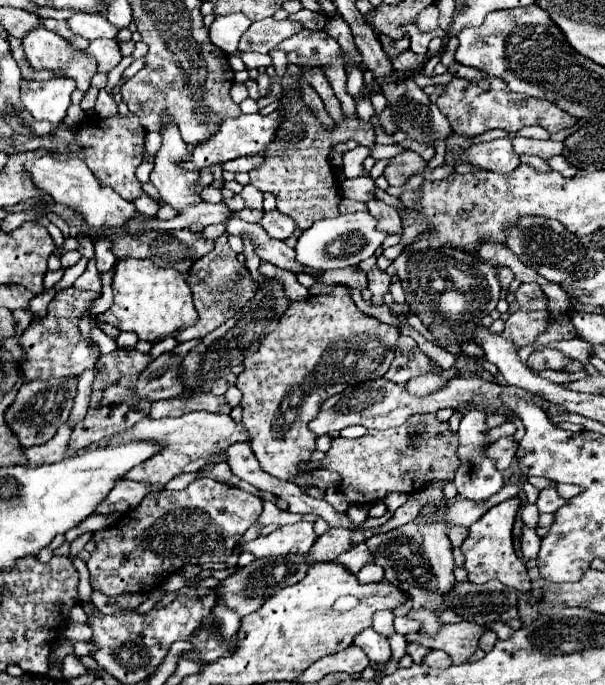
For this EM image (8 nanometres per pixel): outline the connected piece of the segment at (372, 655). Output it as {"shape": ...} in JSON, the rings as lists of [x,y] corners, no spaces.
{"shape":[[[372,627],[360,631],[356,637],[354,637],[354,643],[356,647],[360,647],[370,661],[374,663],[380,663],[380,661],[388,661],[390,659],[390,645],[388,645],[388,639],[380,633],[376,633]]]}

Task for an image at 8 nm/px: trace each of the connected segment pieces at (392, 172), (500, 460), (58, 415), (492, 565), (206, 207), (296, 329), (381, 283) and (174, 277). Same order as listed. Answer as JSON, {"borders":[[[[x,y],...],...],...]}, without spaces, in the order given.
{"borders":[[[[404,149],[402,153],[398,153],[396,157],[390,159],[390,165],[384,169],[384,177],[388,179],[390,185],[398,187],[398,185],[404,185],[412,173],[416,173],[424,167],[426,167],[426,161],[418,153]]],[[[501,437],[496,441],[496,443],[492,443],[490,445],[490,449],[488,449],[488,457],[494,457],[496,459],[496,467],[500,469],[500,471],[506,471],[508,467],[510,467],[510,463],[512,463],[512,457],[514,457],[514,453],[516,453],[516,441],[514,441],[514,437]]],[[[48,379],[48,381],[28,381],[20,387],[14,403],[4,413],[6,425],[20,441],[22,449],[28,449],[32,445],[44,445],[48,443],[56,429],[68,421],[72,399],[76,395],[76,379]]],[[[508,499],[496,507],[492,507],[484,517],[480,517],[472,527],[468,537],[462,543],[462,551],[466,555],[464,569],[468,573],[468,581],[472,583],[486,583],[498,579],[500,583],[518,589],[522,593],[530,591],[530,577],[526,573],[526,565],[522,559],[516,557],[512,547],[512,525],[514,517],[520,509],[520,499]]],[[[202,201],[202,203],[194,205],[194,207],[188,207],[182,213],[178,213],[172,221],[156,221],[156,219],[150,219],[150,221],[144,221],[144,223],[128,221],[128,229],[132,229],[132,231],[138,231],[138,227],[148,227],[148,229],[184,229],[184,227],[188,227],[192,223],[200,223],[200,225],[224,223],[232,215],[234,215],[234,211],[224,201],[220,201],[220,203]]],[[[336,285],[330,295],[294,301],[280,319],[276,331],[264,337],[254,355],[244,359],[244,371],[238,375],[236,383],[236,387],[244,395],[242,423],[250,433],[250,447],[260,461],[260,467],[282,481],[290,481],[290,477],[298,473],[298,463],[310,461],[316,435],[312,435],[312,431],[308,429],[308,421],[316,417],[324,399],[342,393],[346,387],[382,377],[394,359],[398,335],[400,333],[396,327],[384,325],[378,319],[372,319],[358,311],[348,295],[348,287],[344,285]]],[[[376,257],[362,261],[358,267],[360,271],[368,275],[368,289],[372,291],[372,305],[384,305],[384,295],[388,293],[388,287],[390,287],[390,275],[382,273],[376,267]]],[[[118,259],[114,265],[112,289],[114,303],[108,311],[98,315],[98,321],[110,323],[120,331],[134,331],[144,341],[156,343],[198,321],[190,287],[186,285],[184,275],[176,269],[158,267],[148,259]]]]}

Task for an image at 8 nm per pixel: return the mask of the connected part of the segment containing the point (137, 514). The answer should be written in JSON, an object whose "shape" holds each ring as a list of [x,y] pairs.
{"shape":[[[208,477],[192,481],[184,491],[152,493],[144,497],[144,501],[134,509],[134,515],[124,513],[120,523],[94,533],[96,549],[86,561],[92,589],[104,595],[120,595],[120,593],[146,595],[152,589],[160,587],[168,575],[182,571],[184,565],[204,565],[210,561],[226,563],[240,537],[246,533],[250,525],[258,521],[260,513],[262,513],[262,501],[256,495]]]}

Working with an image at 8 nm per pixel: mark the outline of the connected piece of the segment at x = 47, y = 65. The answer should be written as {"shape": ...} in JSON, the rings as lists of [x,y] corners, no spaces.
{"shape":[[[36,25],[22,39],[22,45],[26,59],[34,69],[52,69],[64,77],[72,77],[80,91],[90,87],[90,77],[96,73],[96,61],[92,61],[86,53],[72,49],[72,45],[56,33]]]}

